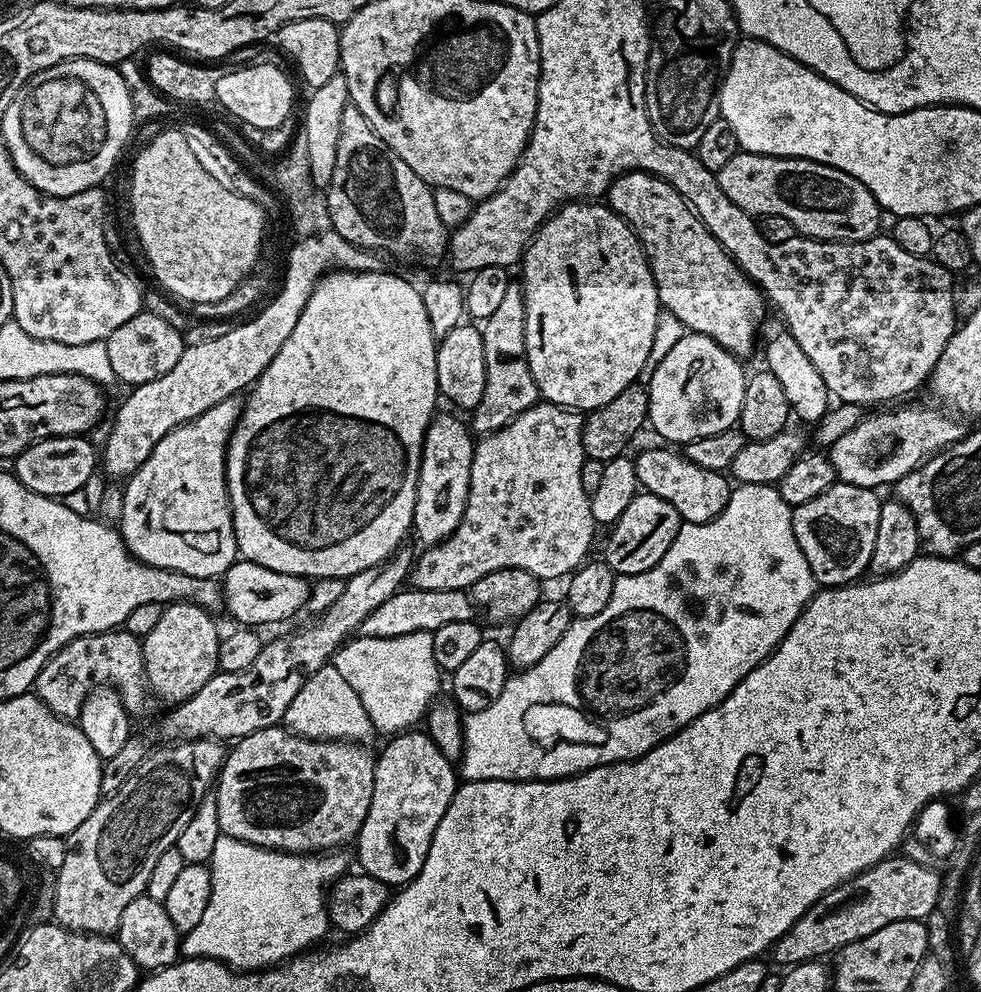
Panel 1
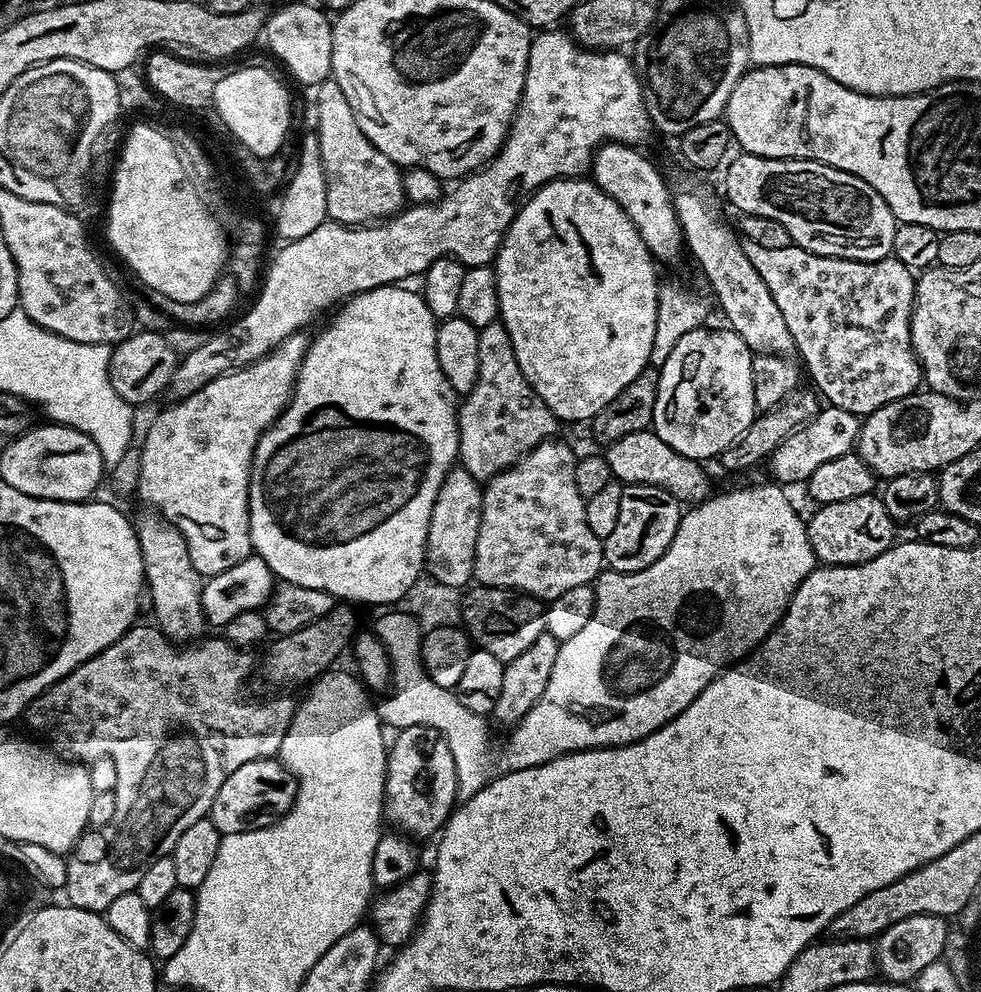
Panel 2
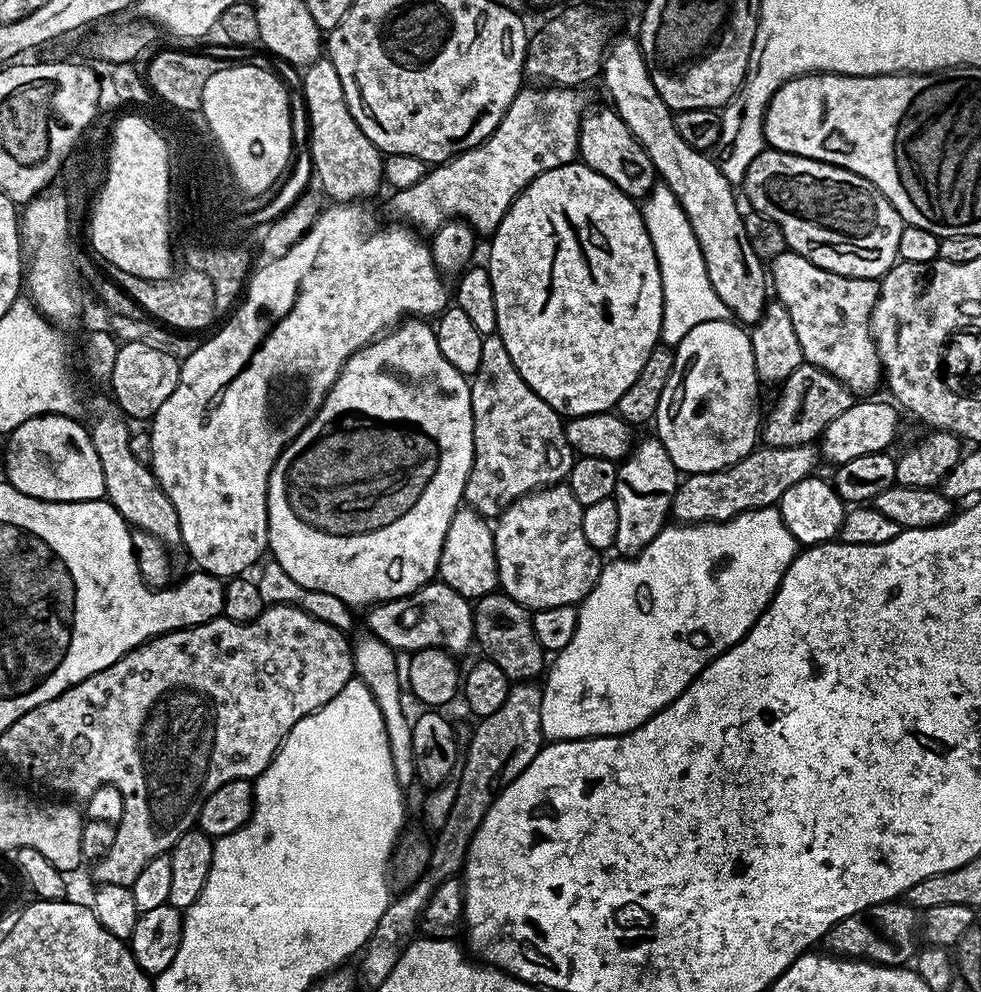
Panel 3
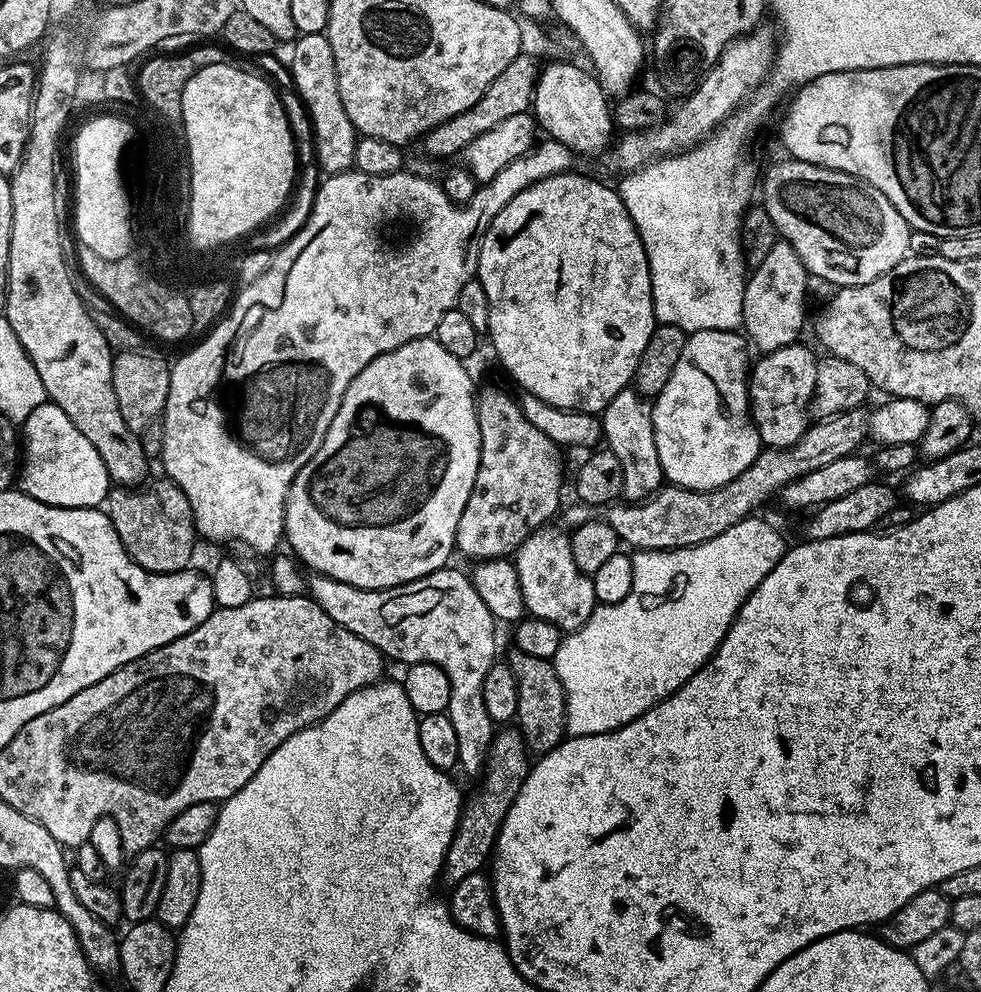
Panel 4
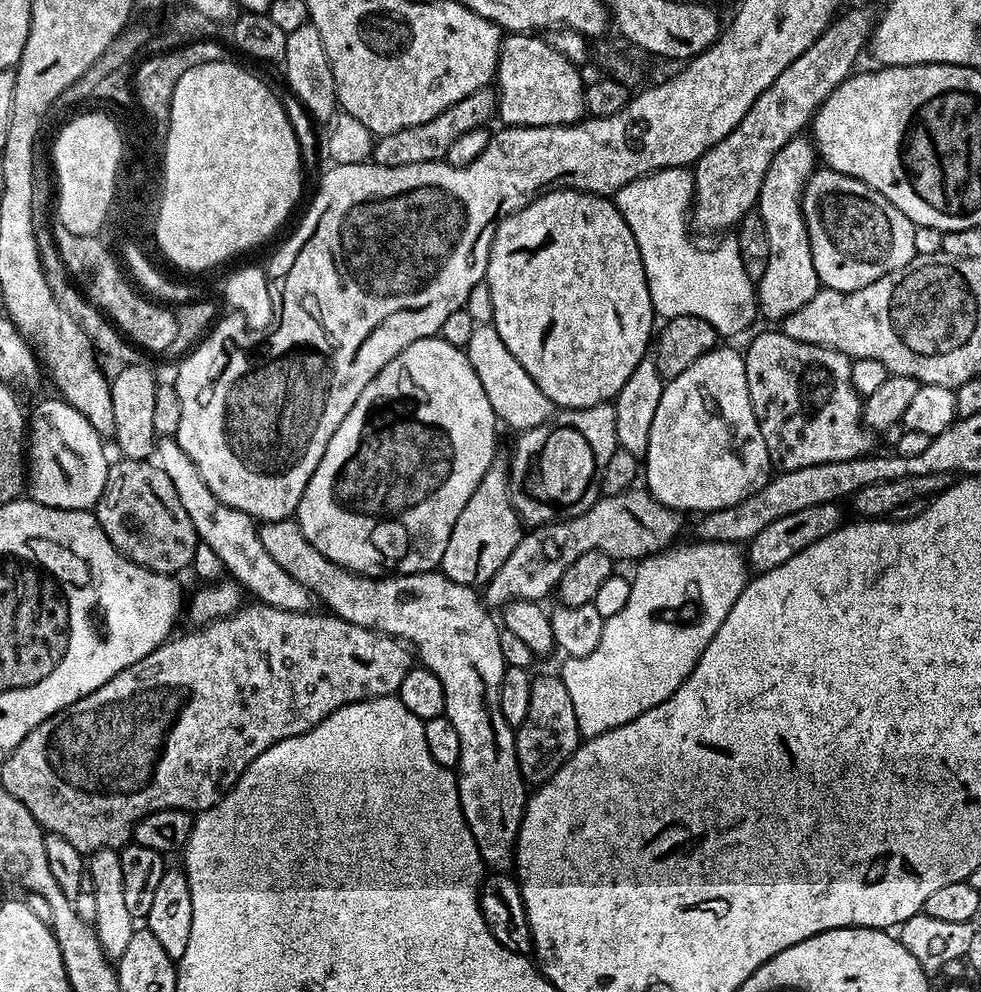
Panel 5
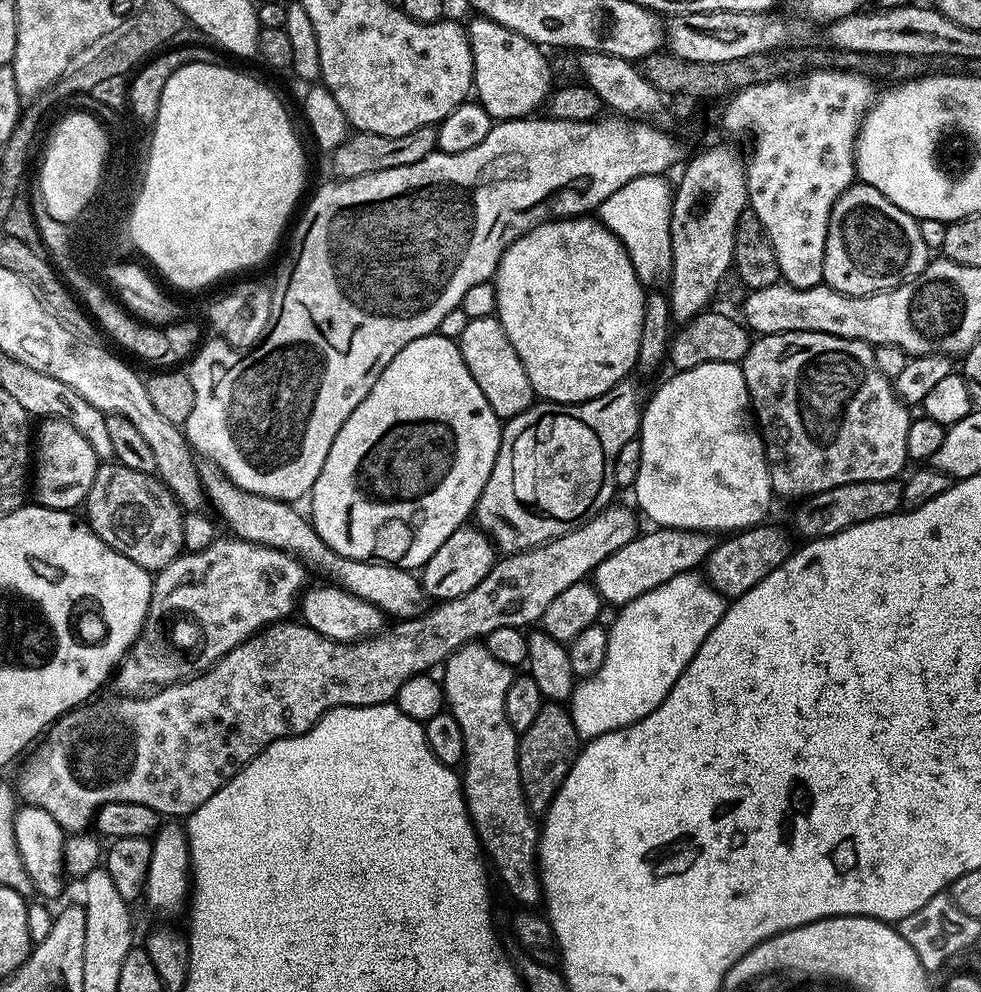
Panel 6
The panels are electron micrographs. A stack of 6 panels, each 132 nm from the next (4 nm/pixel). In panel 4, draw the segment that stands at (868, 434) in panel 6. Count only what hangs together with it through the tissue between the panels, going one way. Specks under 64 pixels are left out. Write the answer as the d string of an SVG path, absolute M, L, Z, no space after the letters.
M797 342L784 346L782 350L765 352L759 359L757 364L755 361L751 365L748 373L748 407L752 410L752 420L764 448L789 448L798 442L798 438L802 438L810 423L812 393L816 390L817 353L812 353L804 342Z

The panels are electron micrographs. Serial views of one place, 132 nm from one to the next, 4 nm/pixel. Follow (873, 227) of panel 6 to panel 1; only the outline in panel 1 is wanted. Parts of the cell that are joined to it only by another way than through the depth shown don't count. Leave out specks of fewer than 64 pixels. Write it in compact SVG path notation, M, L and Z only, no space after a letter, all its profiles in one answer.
M741 150L734 158L730 158L730 162L726 162L726 166L720 168L716 177L726 198L730 198L734 206L746 210L753 218L778 214L794 222L797 233L810 240L868 240L881 231L882 209L874 194L870 194L870 190L866 190L858 178L834 166L813 160L797 160L794 156L763 156Z

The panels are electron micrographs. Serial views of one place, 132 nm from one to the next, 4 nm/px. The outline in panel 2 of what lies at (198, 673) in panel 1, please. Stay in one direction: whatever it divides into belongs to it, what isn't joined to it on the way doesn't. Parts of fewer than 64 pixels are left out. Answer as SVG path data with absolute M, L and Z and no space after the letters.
M144 511L148 512L135 517L134 527L140 547L142 576L146 581L146 591L152 596L151 615L156 616L155 627L177 645L195 642L205 635L206 629L202 606L205 577L194 570L194 562L190 562L190 546L186 546L184 535L159 512Z

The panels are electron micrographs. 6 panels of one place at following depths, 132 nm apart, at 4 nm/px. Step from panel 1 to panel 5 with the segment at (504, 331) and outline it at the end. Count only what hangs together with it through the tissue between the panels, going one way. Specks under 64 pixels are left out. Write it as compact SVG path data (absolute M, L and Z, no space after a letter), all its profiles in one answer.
M497 458L486 470L482 482L470 494L470 502L462 506L462 514L458 514L458 522L454 522L454 530L450 530L450 542L446 542L446 550L440 559L439 571L446 578L459 584L484 586L498 574L502 562L514 554L514 546L518 546L522 535L522 521L512 504L512 495L508 489L510 464L507 459Z

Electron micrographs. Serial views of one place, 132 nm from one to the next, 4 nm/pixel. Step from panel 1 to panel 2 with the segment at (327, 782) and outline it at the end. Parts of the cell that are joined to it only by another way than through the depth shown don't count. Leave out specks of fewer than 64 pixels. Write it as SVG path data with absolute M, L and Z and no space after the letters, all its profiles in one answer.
M279 759L251 760L246 766L238 766L222 782L222 790L212 803L210 819L218 826L221 836L242 834L255 828L265 828L281 820L289 812L296 799L296 779L280 763Z

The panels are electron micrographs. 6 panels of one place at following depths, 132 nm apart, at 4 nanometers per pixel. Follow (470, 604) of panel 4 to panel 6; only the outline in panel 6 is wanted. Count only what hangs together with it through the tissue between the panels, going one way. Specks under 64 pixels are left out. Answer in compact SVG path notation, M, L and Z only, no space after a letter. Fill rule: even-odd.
M215 474L207 477L206 496L216 507L216 512L232 527L231 535L241 540L249 540L251 544L261 544L274 550L288 552L301 562L313 564L324 572L336 576L335 583L344 591L354 594L378 606L381 612L389 617L402 616L401 618L415 618L421 615L425 607L426 593L421 581L416 580L411 571L397 568L395 564L382 564L371 560L347 560L339 556L316 532L315 526L307 515L299 512L299 507L293 506L286 500L266 498L262 494L254 494L242 490L232 483L227 476ZM473 642L463 644L450 659L444 661L443 672L442 683L447 711L451 712L454 718L458 718L458 724L466 734L466 754L462 765L464 801L468 803L468 816L472 819L476 835L480 838L481 849L486 853L491 867L500 871L501 882L508 887L509 894L520 906L539 905L544 899L544 887L540 881L538 867L538 820L524 796L524 787L520 781L518 732L508 721L508 690L514 683L513 669L498 662L498 658L494 658L494 654L490 654L490 650L483 643Z

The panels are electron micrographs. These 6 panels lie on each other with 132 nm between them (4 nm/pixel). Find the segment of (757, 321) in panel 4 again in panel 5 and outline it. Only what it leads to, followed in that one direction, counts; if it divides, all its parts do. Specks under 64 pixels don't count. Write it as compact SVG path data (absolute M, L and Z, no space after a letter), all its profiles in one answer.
M797 138L786 142L778 154L770 162L770 170L766 170L766 178L762 182L762 190L758 201L758 210L762 214L762 222L766 222L766 234L770 234L770 262L766 262L766 274L758 281L758 312L768 320L783 322L794 310L802 310L822 285L814 270L814 258L810 250L808 227L804 221L804 211L800 209L800 200L804 197L804 188L812 173L818 168L818 153L815 143L808 138Z

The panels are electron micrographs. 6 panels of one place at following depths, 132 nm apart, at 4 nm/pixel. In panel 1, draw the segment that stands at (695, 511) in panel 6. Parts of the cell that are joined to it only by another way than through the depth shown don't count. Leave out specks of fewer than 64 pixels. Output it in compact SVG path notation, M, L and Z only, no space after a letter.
M685 334L658 362L658 370L646 382L648 389L647 423L672 446L683 446L710 434L737 427L742 410L746 371L739 359L718 342L705 336Z

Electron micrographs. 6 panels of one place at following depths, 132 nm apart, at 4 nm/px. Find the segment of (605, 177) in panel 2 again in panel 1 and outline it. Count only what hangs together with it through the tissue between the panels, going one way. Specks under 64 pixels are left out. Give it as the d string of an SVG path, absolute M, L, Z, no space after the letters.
M624 172L608 187L606 203L632 227L632 232L640 240L644 256L652 268L661 309L674 314L674 318L678 318L678 322L682 322L689 333L718 342L718 346L722 346L733 356L745 358L744 356L750 355L756 332L758 336L758 329L765 319L766 297L732 261L730 254L716 241L714 234L710 234L706 226L702 226L702 222L693 214L692 207L680 197L678 190L649 172Z

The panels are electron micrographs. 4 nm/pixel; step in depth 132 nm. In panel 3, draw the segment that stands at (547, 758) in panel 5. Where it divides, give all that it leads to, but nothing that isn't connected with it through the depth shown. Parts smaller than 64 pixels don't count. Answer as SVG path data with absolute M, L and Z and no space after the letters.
M497 590L488 596L481 596L475 601L472 617L474 618L474 640L487 659L492 660L506 674L509 681L528 682L536 675L543 673L546 668L546 653L534 638L532 612L522 607L514 598L505 596Z

